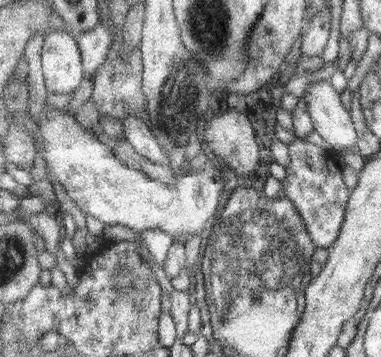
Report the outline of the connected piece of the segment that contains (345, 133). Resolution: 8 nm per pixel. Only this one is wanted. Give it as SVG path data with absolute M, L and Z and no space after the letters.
M329 79L308 84L301 98L306 98L308 102L308 112L314 120L315 131L336 152L346 149L358 153L358 131L352 115Z

